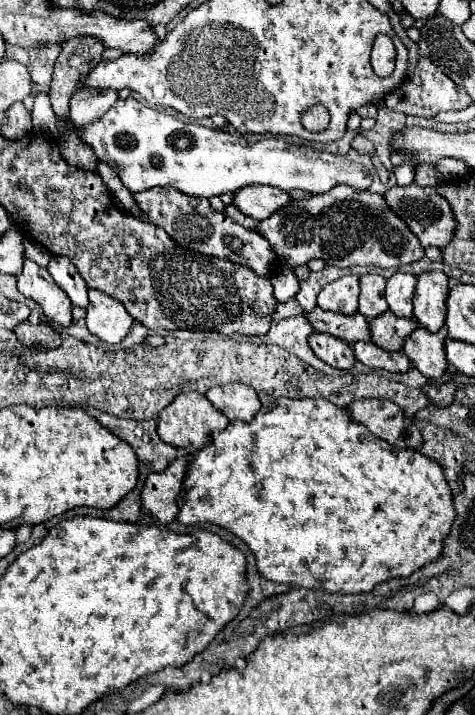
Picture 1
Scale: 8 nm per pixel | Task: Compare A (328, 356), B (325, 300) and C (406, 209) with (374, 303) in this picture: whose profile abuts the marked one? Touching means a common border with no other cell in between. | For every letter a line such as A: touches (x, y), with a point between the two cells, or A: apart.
A: apart
B: touches (358, 294)
C: apart

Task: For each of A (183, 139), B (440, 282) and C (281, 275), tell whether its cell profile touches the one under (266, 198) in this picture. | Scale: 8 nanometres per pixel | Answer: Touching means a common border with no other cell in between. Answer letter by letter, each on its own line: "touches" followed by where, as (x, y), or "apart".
A: touches (261, 184)
B: apart
C: apart

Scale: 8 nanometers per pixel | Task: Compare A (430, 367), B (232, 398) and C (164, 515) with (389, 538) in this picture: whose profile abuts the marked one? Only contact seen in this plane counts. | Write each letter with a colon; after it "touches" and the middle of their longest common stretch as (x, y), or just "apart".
A: apart
B: touches (244, 420)
C: touches (182, 486)

